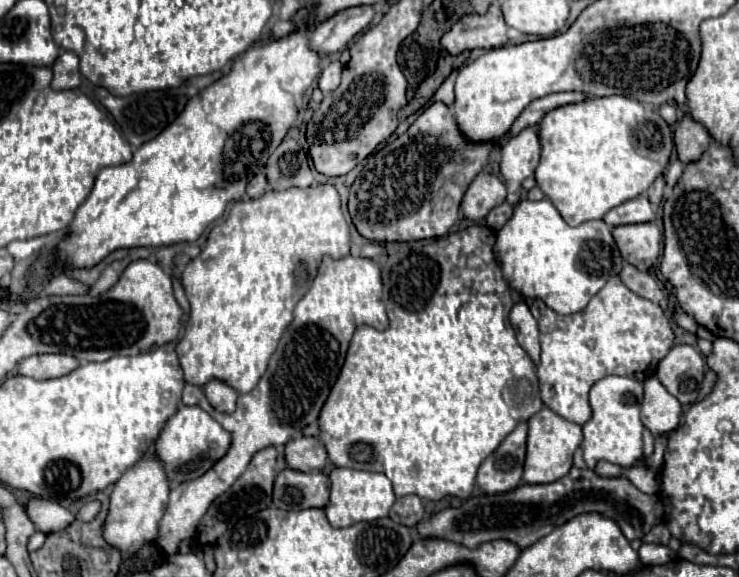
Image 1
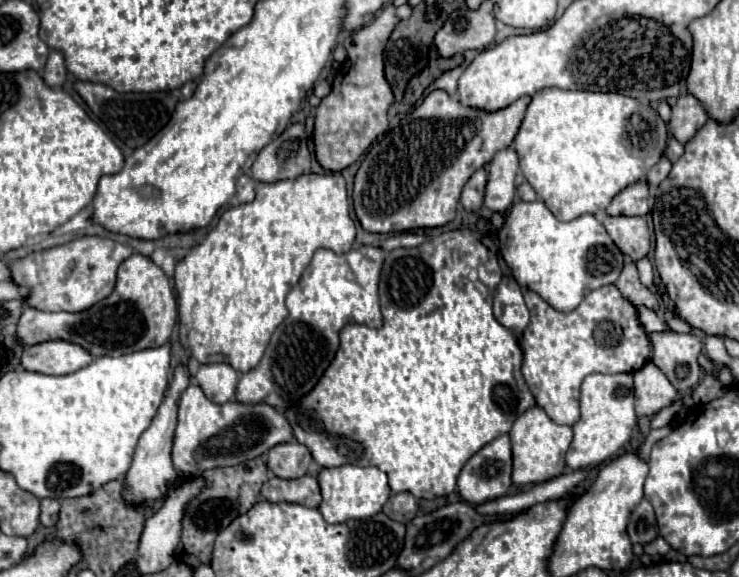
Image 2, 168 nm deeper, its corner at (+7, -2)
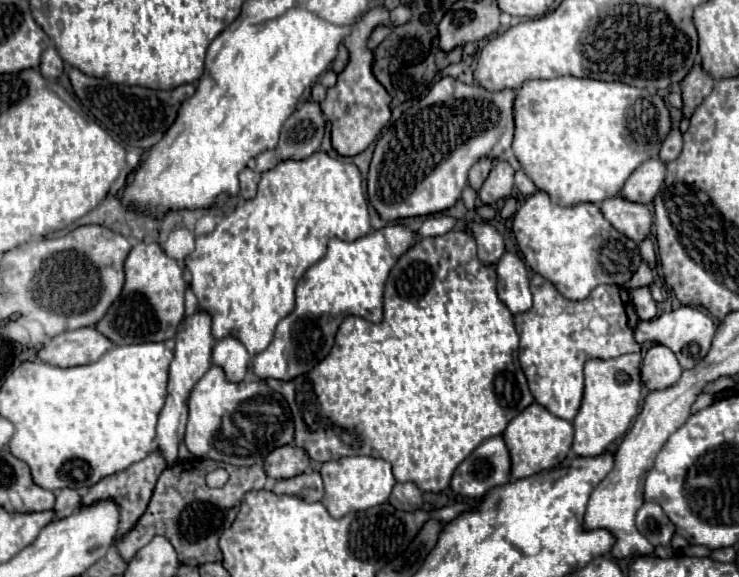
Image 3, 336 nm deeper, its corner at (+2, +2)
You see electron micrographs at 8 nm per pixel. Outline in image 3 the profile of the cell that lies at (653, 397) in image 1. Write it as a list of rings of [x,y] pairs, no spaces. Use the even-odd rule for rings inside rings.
[[[656,344],[644,354],[640,376],[642,376],[642,384],[648,392],[666,390],[680,380],[682,368],[680,368],[674,352],[670,352],[670,348]]]

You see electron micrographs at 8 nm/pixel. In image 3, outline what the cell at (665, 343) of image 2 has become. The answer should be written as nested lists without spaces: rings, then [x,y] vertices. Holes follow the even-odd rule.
[[[680,306],[678,310],[664,312],[662,316],[654,318],[654,320],[640,322],[636,332],[634,332],[634,338],[640,344],[642,342],[656,342],[656,344],[668,346],[676,354],[680,366],[684,370],[692,370],[708,354],[714,334],[716,334],[716,322],[714,322],[714,318],[710,318],[706,314],[706,310],[692,308],[692,306]]]

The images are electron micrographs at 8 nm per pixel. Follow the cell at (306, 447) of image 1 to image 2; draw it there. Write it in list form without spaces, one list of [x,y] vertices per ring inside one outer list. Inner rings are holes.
[[[299,442],[277,444],[267,454],[267,468],[279,478],[301,478],[311,464],[311,452]]]

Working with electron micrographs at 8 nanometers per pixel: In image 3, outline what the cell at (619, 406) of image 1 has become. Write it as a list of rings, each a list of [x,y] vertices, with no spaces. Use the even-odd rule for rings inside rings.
[[[630,354],[630,356],[618,356],[612,360],[588,360],[584,366],[584,378],[586,378],[586,388],[584,388],[584,398],[582,406],[574,418],[574,434],[572,450],[576,456],[582,458],[592,458],[604,454],[618,438],[622,438],[628,428],[632,426],[632,420],[636,418],[640,410],[640,398],[642,398],[642,384],[640,384],[640,354]]]

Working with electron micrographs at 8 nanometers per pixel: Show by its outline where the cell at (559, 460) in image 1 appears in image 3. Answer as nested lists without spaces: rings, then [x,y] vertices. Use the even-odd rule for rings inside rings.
[[[530,404],[524,412],[520,412],[504,430],[504,440],[510,450],[512,458],[512,478],[528,478],[532,474],[538,474],[542,470],[550,470],[558,466],[570,452],[572,438],[574,438],[574,426],[568,420],[562,420],[554,414],[550,414],[540,404]]]

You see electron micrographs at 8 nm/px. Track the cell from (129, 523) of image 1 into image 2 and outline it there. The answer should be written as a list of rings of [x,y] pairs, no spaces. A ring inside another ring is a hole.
[[[179,364],[173,372],[167,394],[165,394],[165,398],[163,398],[163,402],[157,410],[157,416],[153,418],[151,426],[139,438],[133,464],[131,464],[131,468],[127,472],[127,478],[125,478],[125,486],[127,486],[125,488],[125,500],[127,502],[145,504],[149,500],[163,498],[167,494],[169,486],[173,484],[173,480],[177,480],[177,472],[175,472],[173,462],[171,462],[171,448],[173,448],[173,432],[175,432],[175,426],[177,426],[177,400],[189,384],[191,384],[189,368]]]

